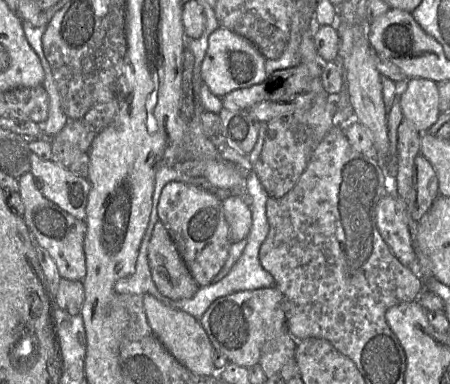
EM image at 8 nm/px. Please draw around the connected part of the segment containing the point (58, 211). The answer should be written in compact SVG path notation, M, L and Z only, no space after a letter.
M31 171L19 179L19 194L25 210L23 220L36 244L54 261L61 278L83 281L86 275L84 239L87 225L45 198Z

